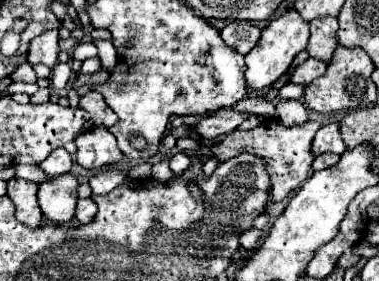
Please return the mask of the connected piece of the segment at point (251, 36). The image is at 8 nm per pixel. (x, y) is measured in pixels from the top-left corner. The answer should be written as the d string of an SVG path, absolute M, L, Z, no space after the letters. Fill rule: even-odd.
M230 22L220 30L220 36L236 52L248 54L260 38L260 28L250 22Z

